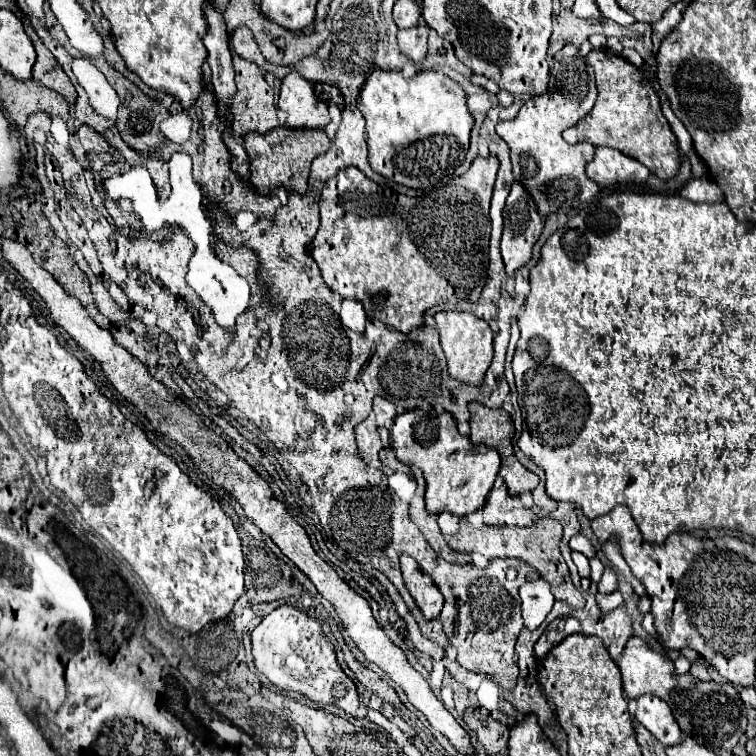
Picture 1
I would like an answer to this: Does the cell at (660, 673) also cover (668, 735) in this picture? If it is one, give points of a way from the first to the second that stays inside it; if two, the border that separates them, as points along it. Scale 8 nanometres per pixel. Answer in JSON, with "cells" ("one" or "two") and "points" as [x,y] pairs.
{"cells":"two","points":[[636,699],[651,694],[666,702],[670,707],[671,713],[674,715],[675,721],[678,722],[678,726],[682,729],[684,736]]}

